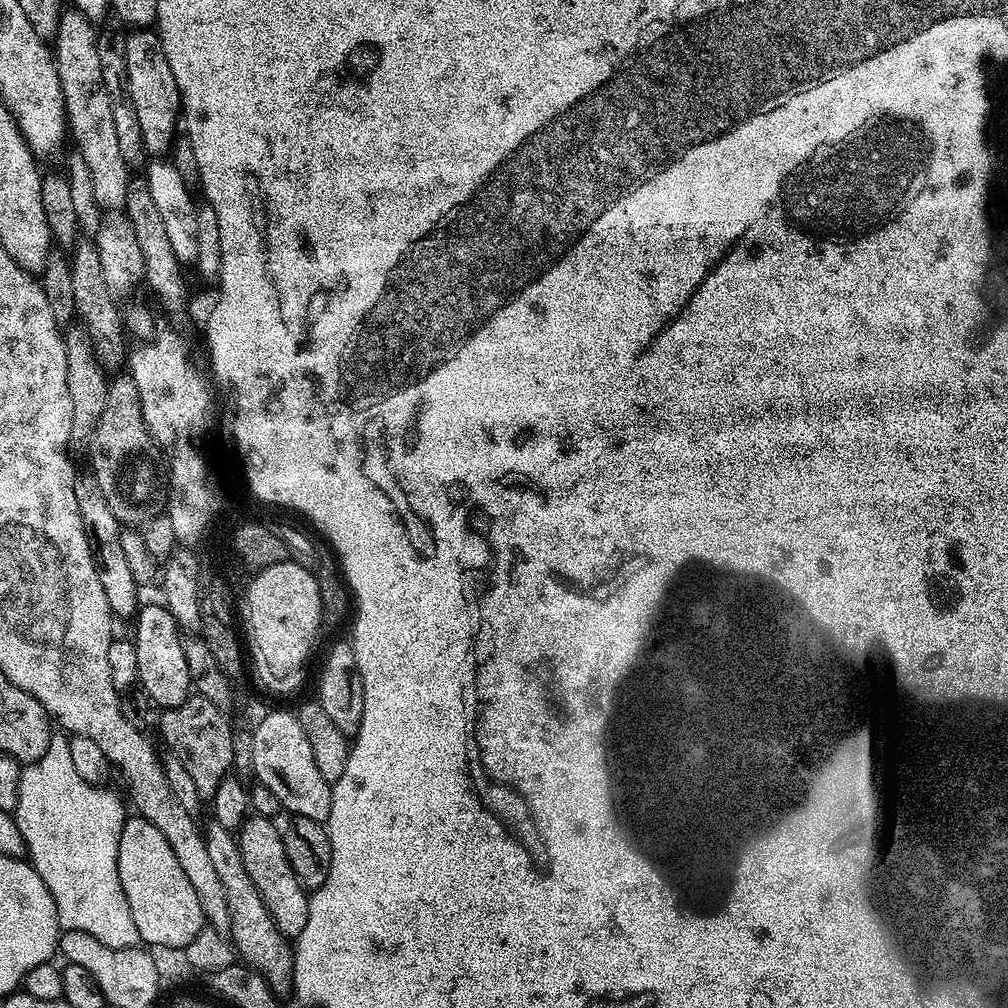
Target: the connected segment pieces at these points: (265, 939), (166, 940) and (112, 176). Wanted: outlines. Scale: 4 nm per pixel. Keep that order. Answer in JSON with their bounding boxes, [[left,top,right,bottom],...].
[[202,819,293,994],[118,814,206,950],[54,11,130,210]]

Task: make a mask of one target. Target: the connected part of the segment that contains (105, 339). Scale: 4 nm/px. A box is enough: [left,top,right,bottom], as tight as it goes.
[70,238,126,370]

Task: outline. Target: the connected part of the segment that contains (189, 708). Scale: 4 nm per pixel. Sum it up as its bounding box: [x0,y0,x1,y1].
[160,694,234,798]

